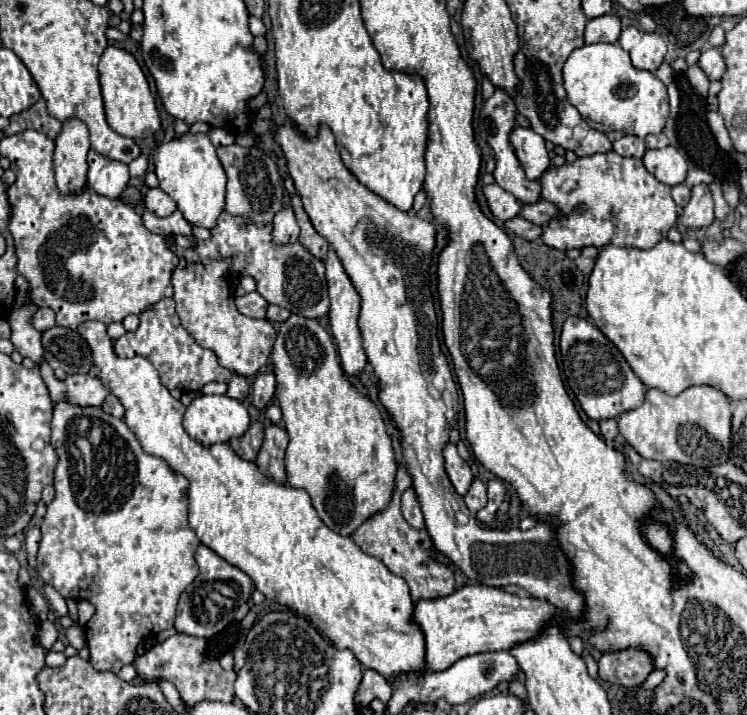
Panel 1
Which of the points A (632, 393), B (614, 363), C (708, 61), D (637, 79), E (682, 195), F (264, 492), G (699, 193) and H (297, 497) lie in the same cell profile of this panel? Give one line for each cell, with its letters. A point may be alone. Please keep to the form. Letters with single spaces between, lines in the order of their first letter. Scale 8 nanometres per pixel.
A B
C
D
E
F H
G

